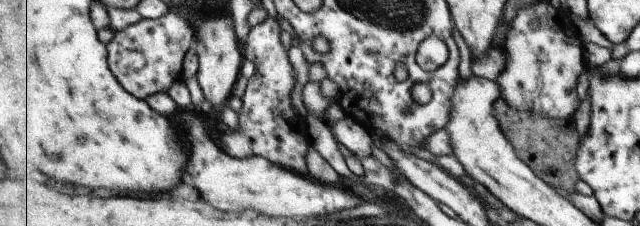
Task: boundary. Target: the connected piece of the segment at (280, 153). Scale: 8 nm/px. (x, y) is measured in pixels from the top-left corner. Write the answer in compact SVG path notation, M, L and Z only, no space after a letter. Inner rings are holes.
M274 18L266 19L252 27L248 42L244 49L246 60L256 64L256 74L248 79L248 84L243 94L241 112L241 124L239 130L230 130L225 134L221 142L223 149L236 158L250 158L250 156L262 156L270 162L293 169L301 175L309 176L308 150L312 148L308 134L296 134L292 132L292 122L296 120L296 114L292 110L292 90L296 84L294 68L288 60L287 45L280 24Z

